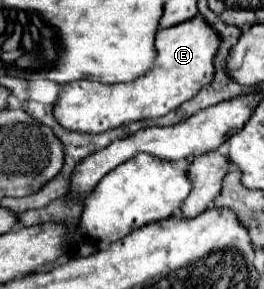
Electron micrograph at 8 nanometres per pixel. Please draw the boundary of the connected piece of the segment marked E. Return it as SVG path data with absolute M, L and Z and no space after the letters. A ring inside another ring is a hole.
M200 18L186 20L172 28L156 32L154 66L132 82L106 86L92 80L76 80L60 86L58 100L54 104L56 122L72 132L102 134L118 128L126 122L160 118L170 110L176 110L182 102L190 100L200 92L202 86L212 82L214 56L220 44L220 36Z

